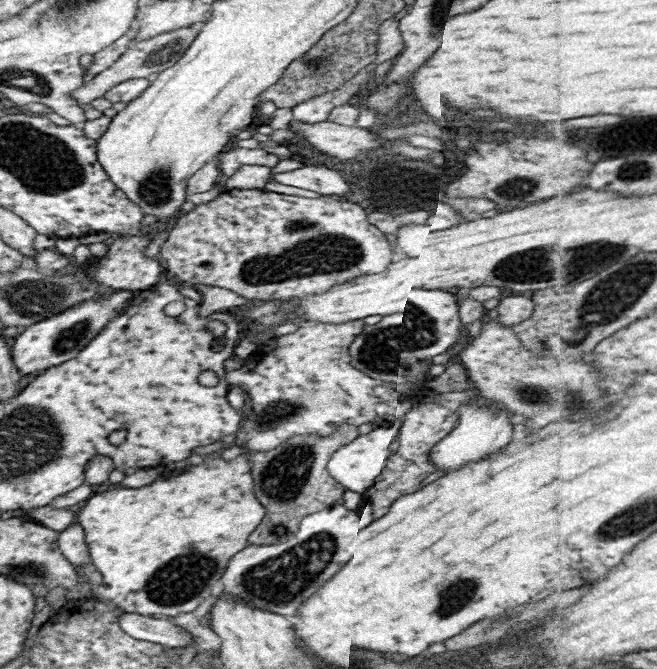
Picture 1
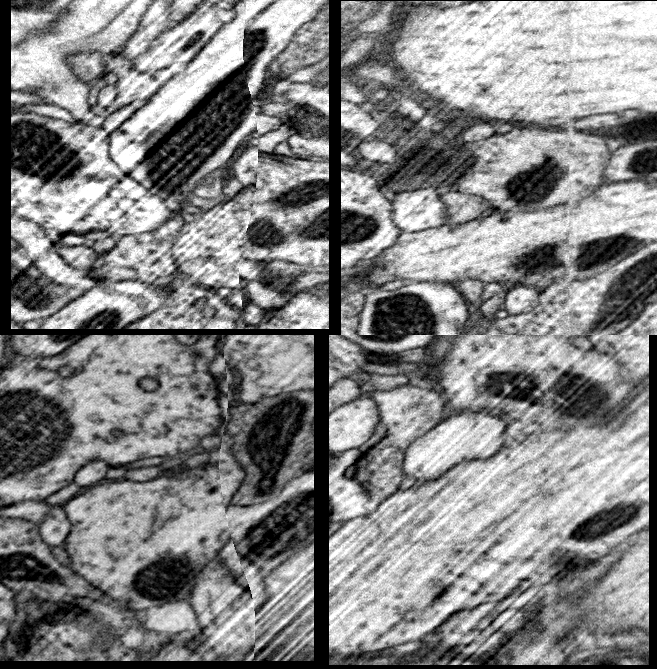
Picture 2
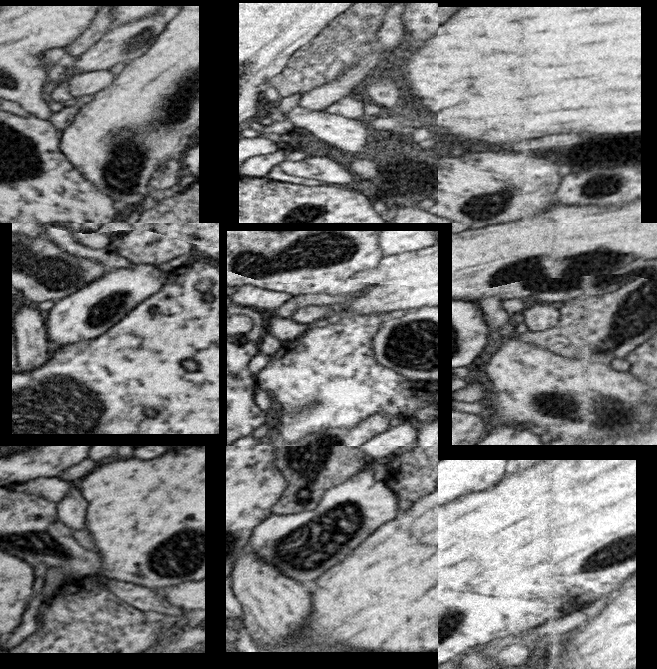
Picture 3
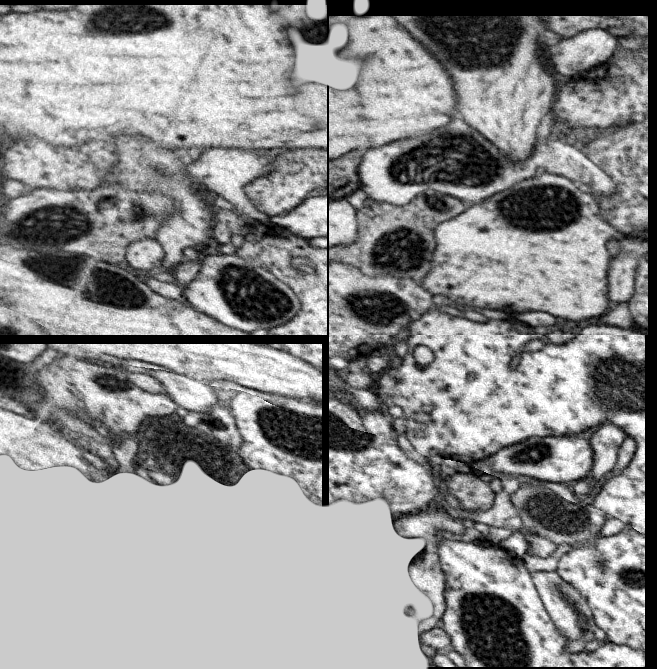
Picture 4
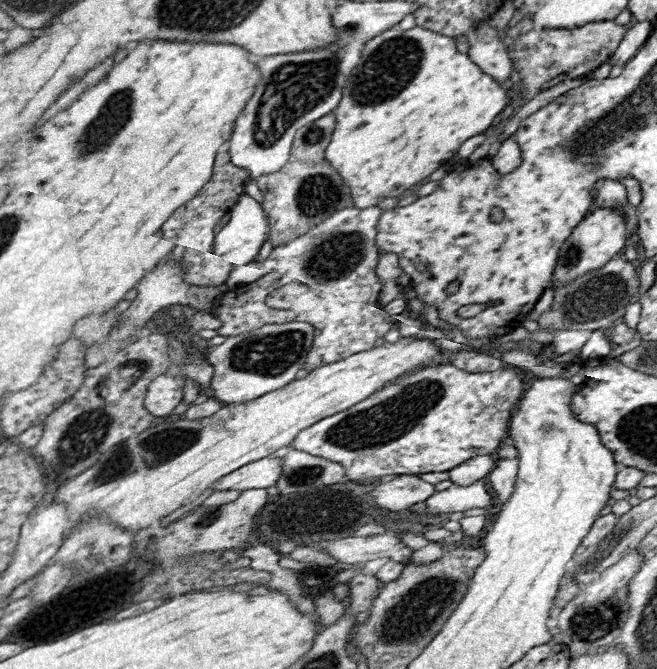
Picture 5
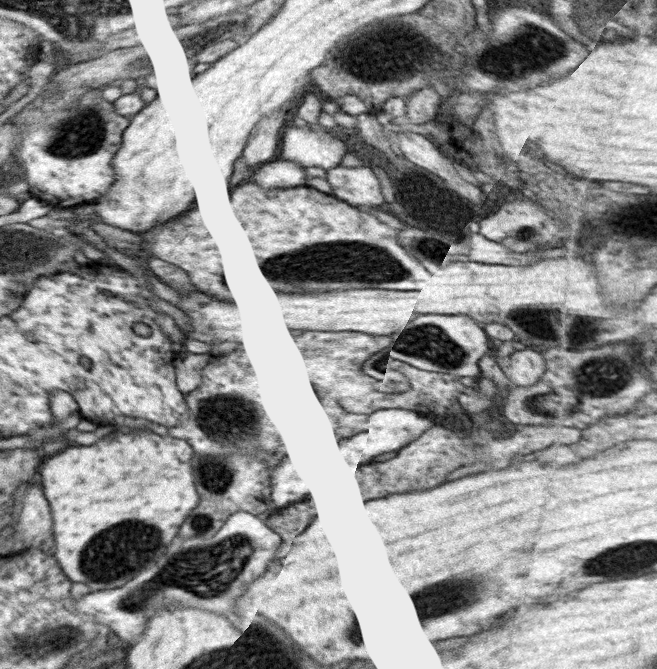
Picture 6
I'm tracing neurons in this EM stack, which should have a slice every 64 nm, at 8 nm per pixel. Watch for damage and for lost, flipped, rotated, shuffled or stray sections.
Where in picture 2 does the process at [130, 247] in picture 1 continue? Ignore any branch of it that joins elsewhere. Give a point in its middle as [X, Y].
[145, 257]

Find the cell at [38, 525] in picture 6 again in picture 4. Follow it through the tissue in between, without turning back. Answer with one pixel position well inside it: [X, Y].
[621, 277]

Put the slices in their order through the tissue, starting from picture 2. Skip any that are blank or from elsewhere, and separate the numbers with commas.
2, 3, 1, 4, 5, 6

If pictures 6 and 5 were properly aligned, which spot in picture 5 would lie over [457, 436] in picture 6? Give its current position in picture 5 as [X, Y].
[196, 286]

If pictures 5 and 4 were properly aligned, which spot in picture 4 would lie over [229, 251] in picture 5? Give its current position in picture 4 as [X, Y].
[306, 215]

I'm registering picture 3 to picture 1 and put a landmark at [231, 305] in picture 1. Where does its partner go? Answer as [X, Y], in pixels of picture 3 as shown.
[257, 301]

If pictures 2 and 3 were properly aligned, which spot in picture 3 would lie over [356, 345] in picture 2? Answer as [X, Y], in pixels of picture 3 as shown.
[390, 373]

